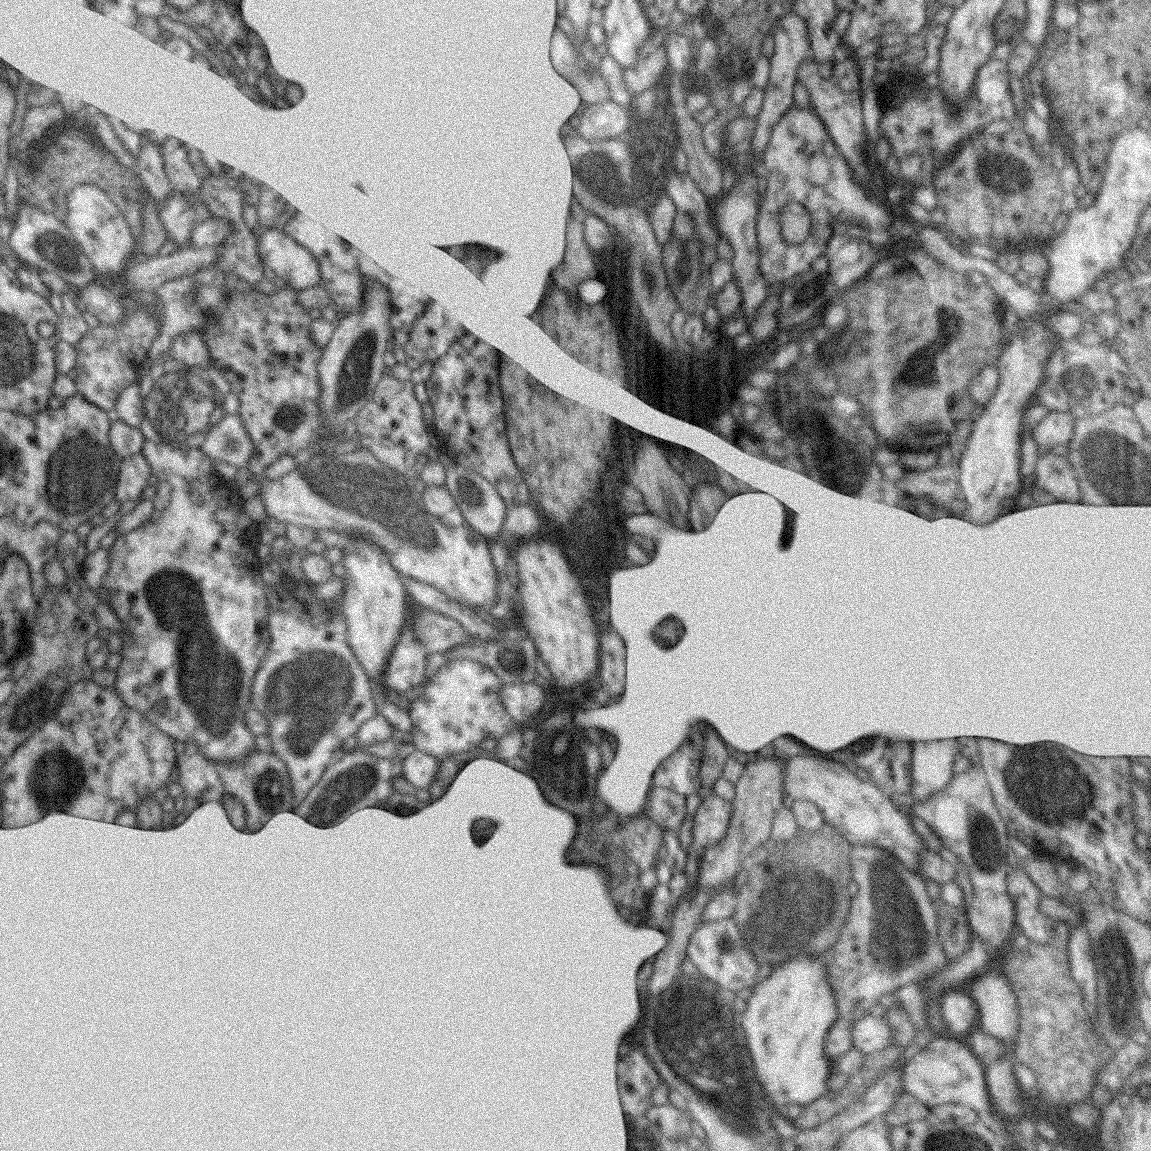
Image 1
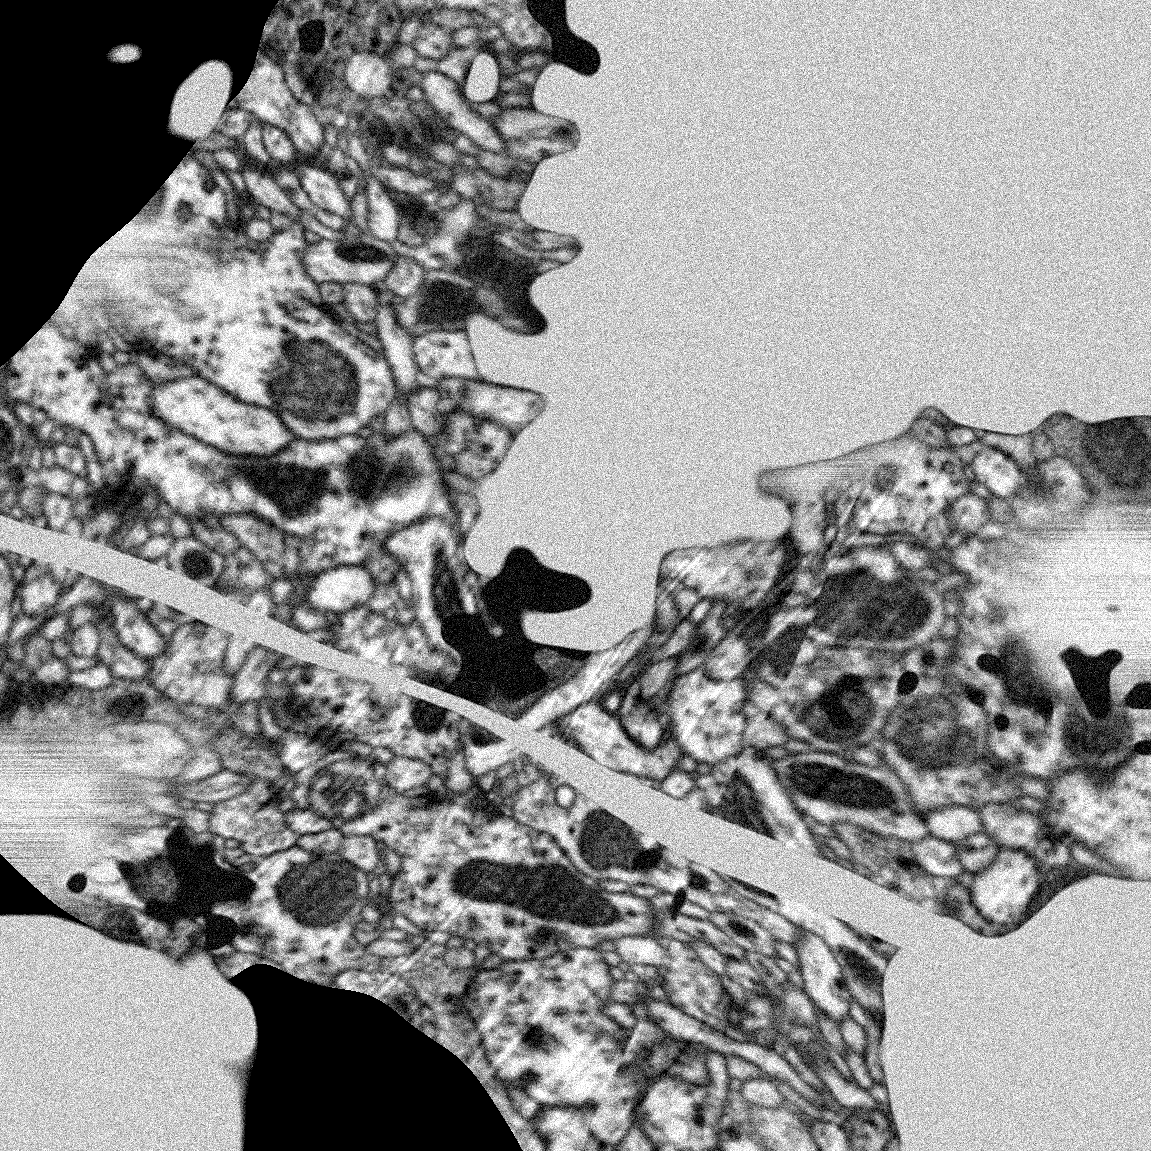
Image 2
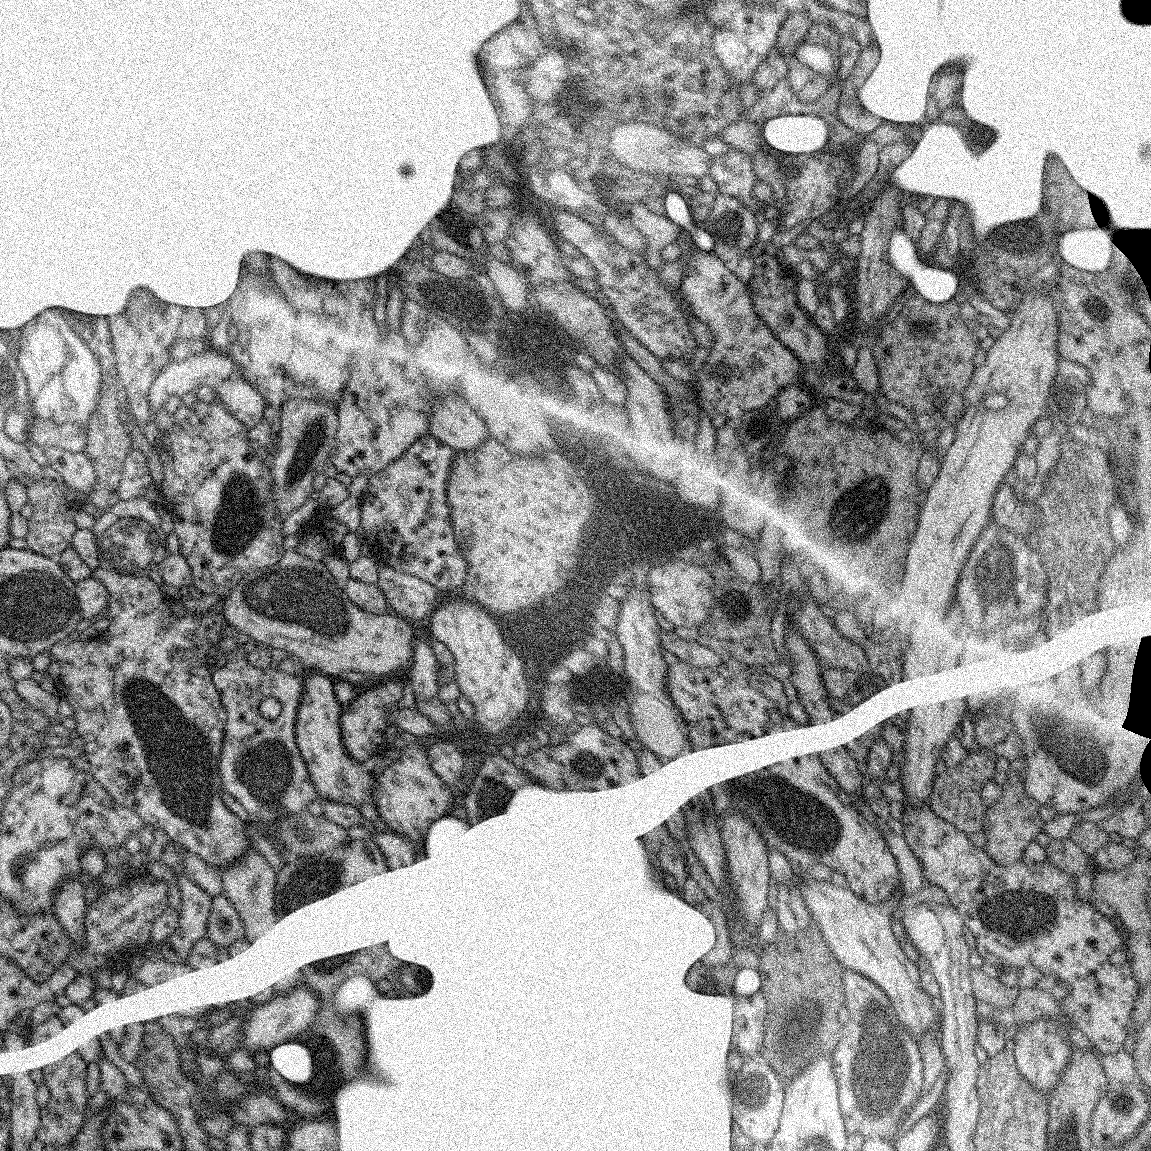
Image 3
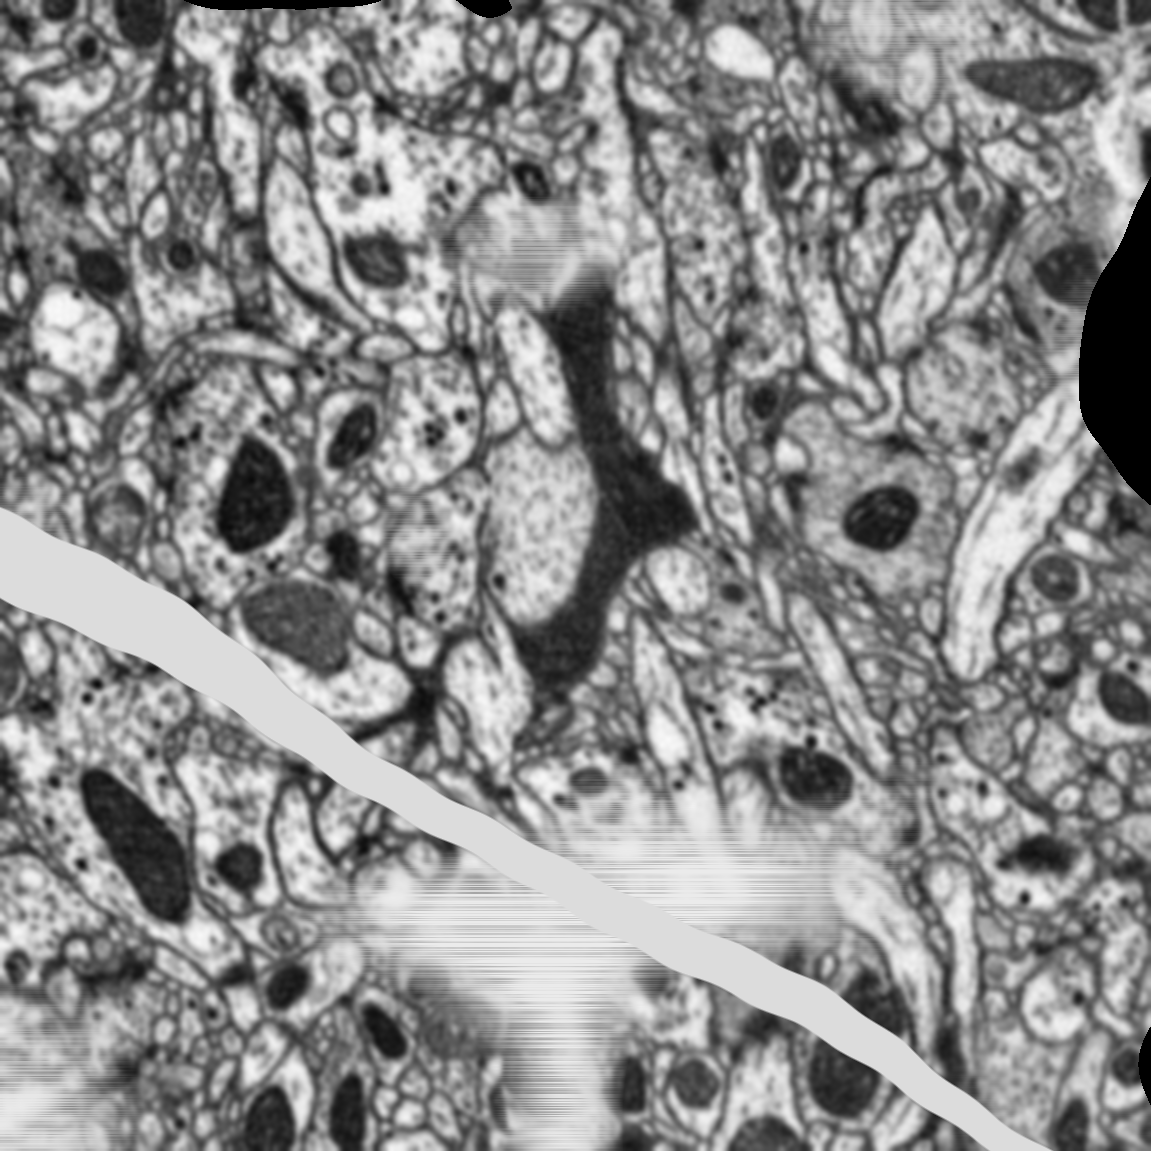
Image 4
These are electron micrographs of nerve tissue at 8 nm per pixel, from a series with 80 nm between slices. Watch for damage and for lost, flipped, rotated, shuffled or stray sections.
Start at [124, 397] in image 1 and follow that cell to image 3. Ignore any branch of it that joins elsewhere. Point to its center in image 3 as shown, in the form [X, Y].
[85, 542]

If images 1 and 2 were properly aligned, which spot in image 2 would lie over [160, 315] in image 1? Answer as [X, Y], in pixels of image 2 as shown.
[253, 758]

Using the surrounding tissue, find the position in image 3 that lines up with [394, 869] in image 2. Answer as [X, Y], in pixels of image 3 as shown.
[91, 635]

